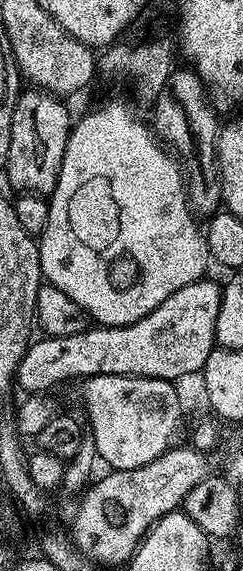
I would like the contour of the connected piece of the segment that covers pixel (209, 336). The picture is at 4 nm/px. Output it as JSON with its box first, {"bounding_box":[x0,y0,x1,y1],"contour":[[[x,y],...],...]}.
{"bounding_box":[16,278,222,395],"contour":[[[195,278],[188,285],[176,289],[172,297],[160,301],[152,313],[140,317],[140,321],[129,323],[123,327],[87,326],[85,331],[72,333],[68,337],[35,338],[20,361],[16,387],[26,395],[50,393],[55,389],[54,383],[62,383],[65,379],[78,379],[92,375],[139,375],[149,379],[169,379],[179,381],[185,375],[197,376],[202,366],[208,361],[216,340],[216,313],[220,313],[222,287],[210,279]]]}

